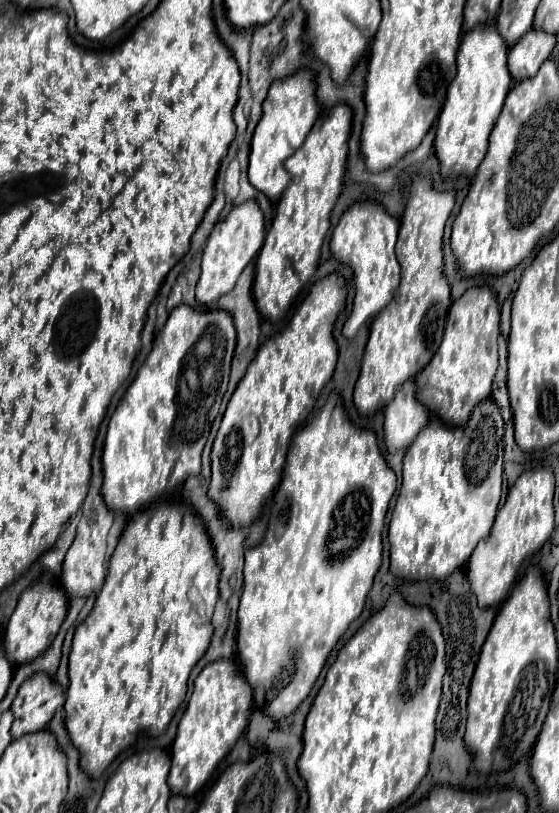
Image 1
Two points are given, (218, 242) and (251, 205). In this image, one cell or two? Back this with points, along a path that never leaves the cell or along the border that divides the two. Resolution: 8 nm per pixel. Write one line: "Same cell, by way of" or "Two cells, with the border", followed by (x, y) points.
Same cell, by way of (232, 220)

